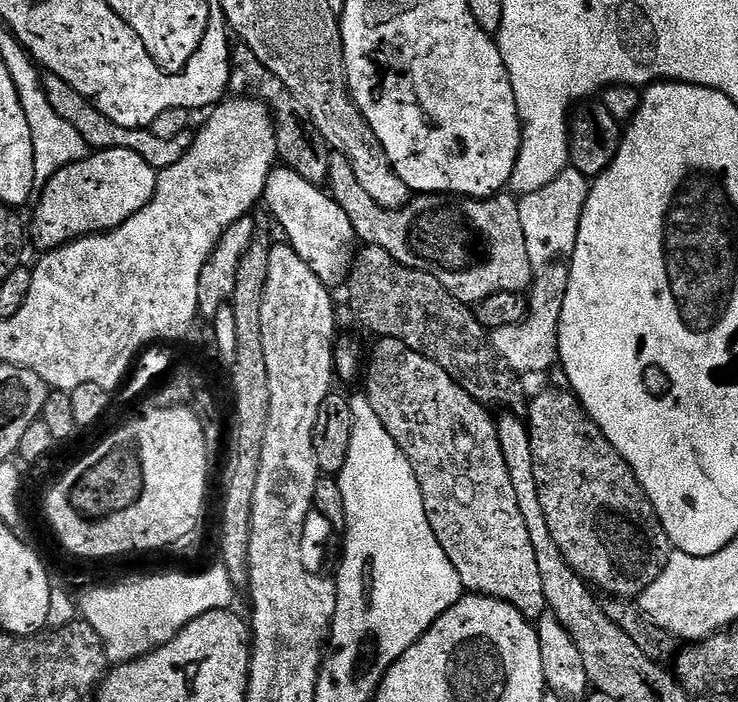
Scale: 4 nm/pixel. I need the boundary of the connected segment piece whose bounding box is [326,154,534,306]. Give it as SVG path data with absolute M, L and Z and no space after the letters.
M333 155L326 181L327 191L350 218L354 236L365 245L381 247L398 262L434 275L442 286L464 304L475 306L490 294L499 292L523 293L534 279L530 254L526 254L526 234L522 234L522 222L518 200L512 194L497 194L483 198L465 198L451 194L416 194L403 208L383 208L362 190L358 178L354 178L354 166L345 156Z

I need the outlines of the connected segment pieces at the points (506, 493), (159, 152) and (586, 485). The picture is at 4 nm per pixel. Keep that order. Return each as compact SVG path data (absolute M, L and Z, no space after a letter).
M394 338L377 339L372 357L367 357L368 381L363 391L368 397L374 414L382 418L382 426L398 442L402 454L410 462L422 490L426 506L426 518L434 538L446 550L446 558L458 570L458 578L469 593L493 596L512 604L524 617L533 622L549 611L546 594L542 590L542 574L538 574L538 562L534 558L534 546L530 546L530 534L526 530L526 518L518 510L518 497L510 482L510 470L506 470L506 458L502 458L502 446L498 442L496 420L487 407L480 404L450 378L430 358L410 350L405 343Z
M49 71L43 73L42 79L46 98L50 98L50 106L54 106L54 110L62 118L66 118L66 122L70 122L70 126L74 126L74 130L78 130L78 134L82 134L89 149L134 150L134 154L146 158L146 162L150 162L150 166L157 170L174 166L174 162L178 162L178 158L182 158L182 154L186 154L186 150L190 150L193 137L191 131L178 134L178 138L158 138L158 134L154 134L151 128L118 126L118 122L110 122L106 118L106 114L102 114L102 110L98 110L85 96L78 94L78 90L74 90L74 86L70 86L70 82L58 78Z
M550 386L541 396L531 397L526 413L530 446L534 452L534 474L538 478L538 494L542 498L542 510L546 510L546 522L550 522L550 534L554 534L554 542L558 542L558 550L562 550L566 562L570 562L570 566L575 572L583 580L588 581L593 589L599 590L601 593L603 593L602 591L609 592L606 594L612 598L643 597L644 591L662 574L662 570L668 565L668 558L674 551L672 543L668 540L662 522L653 513L652 504L648 501L648 495L642 490L634 470L624 461L622 454L618 454L618 450L614 450L614 446L610 446L606 434L602 434L599 426L588 417L588 411L584 409L575 395L571 391L563 391L559 392L556 386Z

